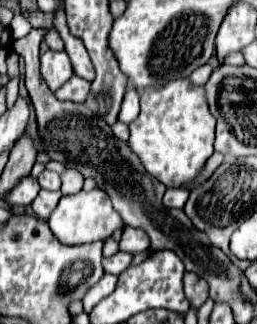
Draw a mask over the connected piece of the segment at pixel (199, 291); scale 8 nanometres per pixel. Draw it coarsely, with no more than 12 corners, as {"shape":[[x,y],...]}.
{"shape":[[194,272],[184,274],[184,292],[200,308],[208,300],[206,282]]}

